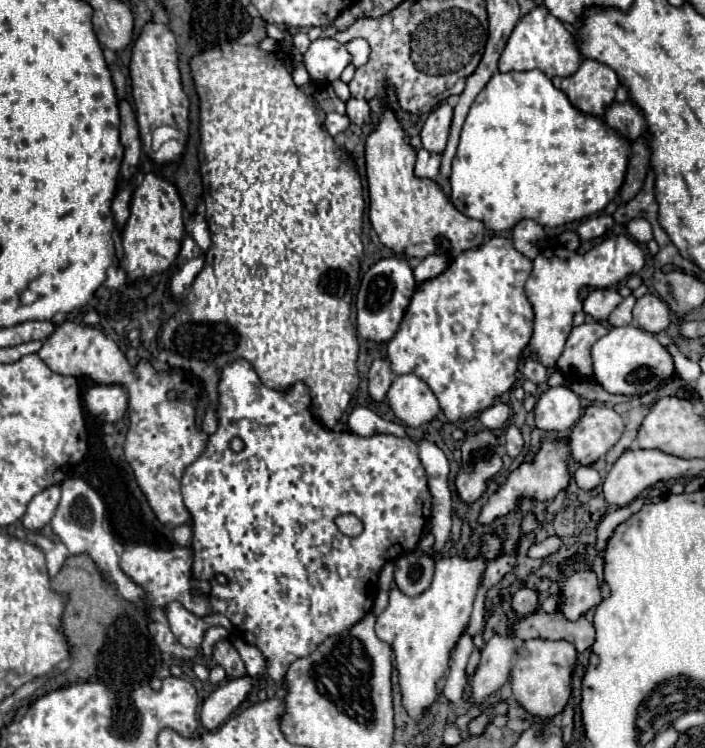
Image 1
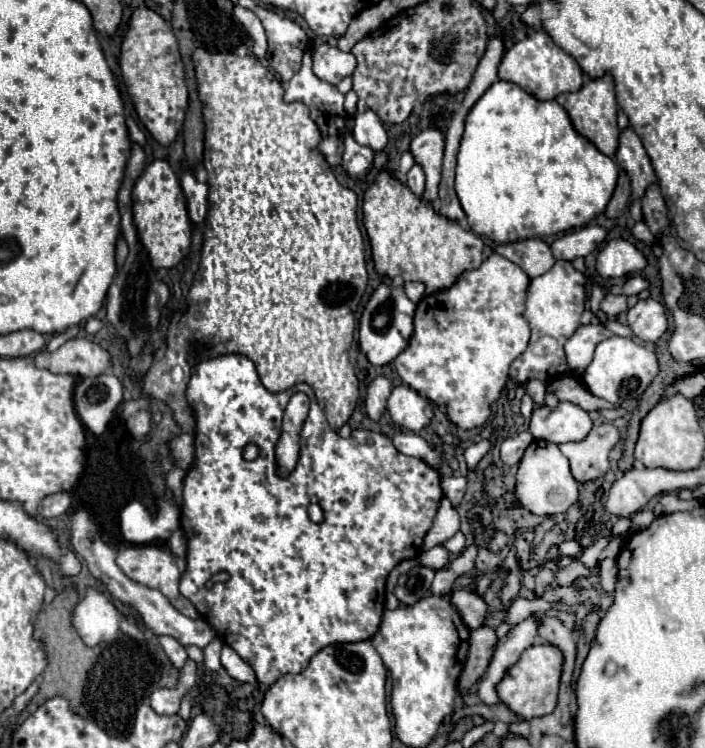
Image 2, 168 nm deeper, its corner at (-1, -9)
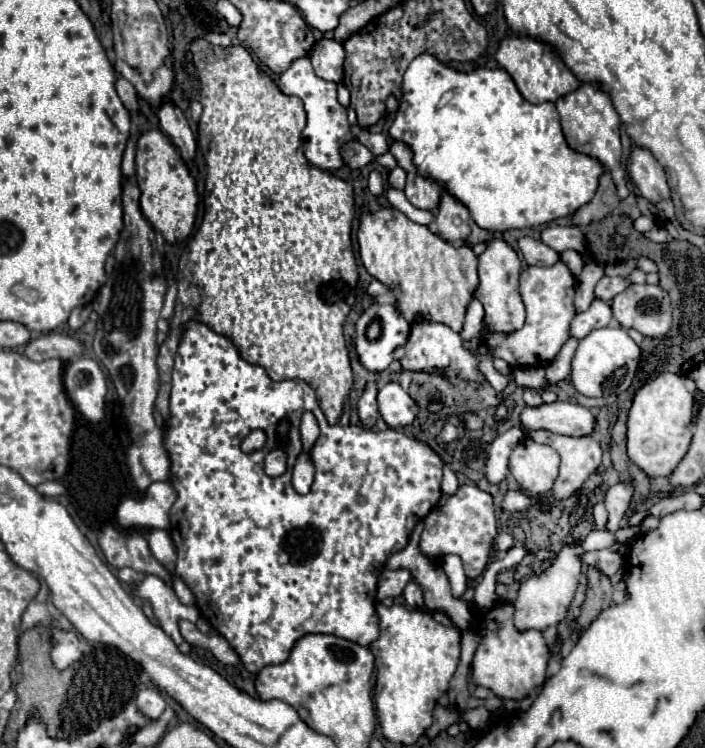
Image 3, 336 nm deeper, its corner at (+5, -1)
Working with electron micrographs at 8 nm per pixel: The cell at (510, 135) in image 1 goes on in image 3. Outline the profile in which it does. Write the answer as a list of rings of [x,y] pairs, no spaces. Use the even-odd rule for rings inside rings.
[[[420,55],[412,61],[412,65],[408,67],[406,75],[404,75],[404,83],[402,83],[402,99],[400,99],[400,107],[398,107],[398,113],[396,113],[396,119],[390,127],[390,137],[394,141],[404,141],[410,145],[410,149],[414,151],[414,165],[418,167],[418,171],[426,177],[432,177],[434,181],[438,183],[444,183],[448,185],[448,191],[468,207],[470,211],[470,217],[474,219],[474,223],[480,227],[480,229],[486,229],[486,231],[508,231],[508,229],[526,229],[526,227],[540,227],[540,225],[546,225],[546,223],[552,223],[560,217],[568,217],[572,213],[576,213],[580,207],[584,207],[596,193],[598,189],[598,181],[600,181],[600,175],[604,171],[602,163],[590,155],[584,155],[580,151],[574,151],[564,135],[562,135],[562,129],[560,129],[560,117],[556,113],[556,107],[554,103],[540,103],[540,105],[534,105],[530,101],[526,101],[520,91],[516,89],[512,77],[504,71],[504,69],[476,69],[472,73],[458,73],[458,71],[452,71],[450,67],[446,67],[444,63],[436,61],[436,57],[432,55]]]

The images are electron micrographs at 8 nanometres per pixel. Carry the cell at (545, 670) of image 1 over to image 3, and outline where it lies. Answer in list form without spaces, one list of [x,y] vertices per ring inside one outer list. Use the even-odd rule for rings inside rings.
[[[498,601],[490,611],[478,611],[474,619],[474,629],[480,629],[482,641],[476,657],[472,661],[472,681],[480,687],[490,689],[502,699],[524,699],[536,689],[542,689],[546,683],[546,665],[548,665],[548,645],[540,631],[516,631],[512,623],[514,605]]]

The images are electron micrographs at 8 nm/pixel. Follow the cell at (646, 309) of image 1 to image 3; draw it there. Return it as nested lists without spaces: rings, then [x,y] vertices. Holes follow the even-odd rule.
[[[632,285],[612,299],[612,313],[624,329],[636,329],[646,337],[662,337],[672,325],[672,307],[668,295],[658,285]]]

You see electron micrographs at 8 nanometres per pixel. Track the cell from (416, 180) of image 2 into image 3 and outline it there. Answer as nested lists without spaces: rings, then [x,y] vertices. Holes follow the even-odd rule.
[[[402,167],[392,169],[392,173],[388,177],[388,185],[394,187],[394,189],[404,189],[404,185],[406,185],[406,171]]]

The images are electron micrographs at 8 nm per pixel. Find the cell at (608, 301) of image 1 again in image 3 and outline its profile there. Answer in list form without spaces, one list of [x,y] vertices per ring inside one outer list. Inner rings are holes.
[[[602,277],[596,285],[596,297],[602,301],[612,301],[618,293],[622,293],[628,287],[624,277]]]

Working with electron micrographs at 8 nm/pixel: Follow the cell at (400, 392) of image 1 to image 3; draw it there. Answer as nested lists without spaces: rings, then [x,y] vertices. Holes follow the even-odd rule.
[[[390,381],[378,391],[378,407],[388,427],[406,427],[416,419],[418,407],[414,399],[400,387],[400,383]]]

